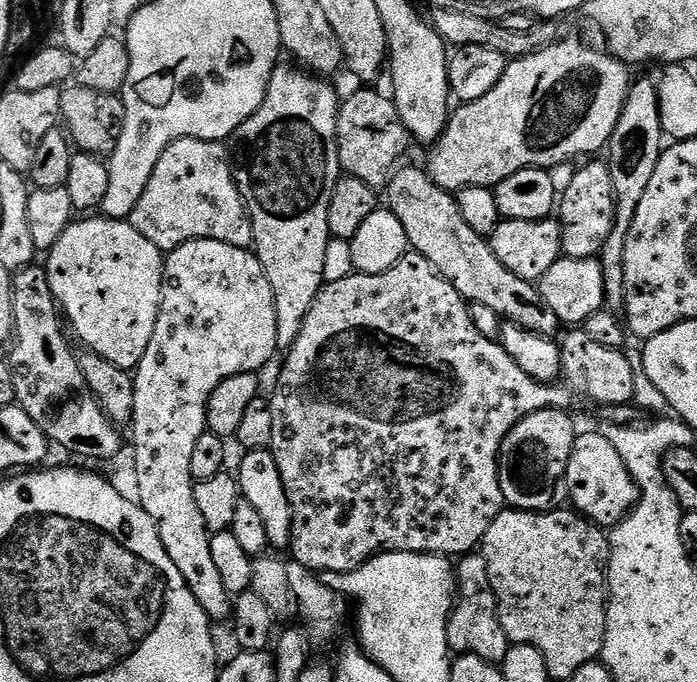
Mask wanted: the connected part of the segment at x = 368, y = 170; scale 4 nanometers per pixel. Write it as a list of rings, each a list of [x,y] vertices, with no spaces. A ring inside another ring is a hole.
[[[356,92],[340,106],[338,118],[338,158],[347,175],[362,178],[370,187],[384,190],[397,171],[404,151],[410,145],[408,127],[404,125],[391,95],[380,92]]]

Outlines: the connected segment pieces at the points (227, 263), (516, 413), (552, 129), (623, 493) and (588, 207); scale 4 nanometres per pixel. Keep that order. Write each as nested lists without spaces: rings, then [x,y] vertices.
[[[191,240],[182,246],[178,246],[173,252],[167,253],[164,261],[164,297],[160,303],[160,313],[154,330],[154,338],[150,338],[150,346],[146,346],[146,354],[134,369],[136,390],[132,420],[134,425],[136,424],[136,472],[140,475],[138,503],[140,507],[147,510],[150,518],[156,520],[156,525],[160,528],[162,542],[166,546],[170,558],[174,558],[174,566],[178,566],[178,570],[182,570],[182,578],[186,578],[194,598],[198,598],[202,610],[208,615],[208,619],[213,622],[224,620],[227,616],[229,619],[233,615],[234,600],[226,590],[221,575],[218,574],[218,565],[214,562],[214,554],[211,553],[212,536],[202,518],[202,510],[198,508],[198,502],[196,501],[196,484],[192,479],[194,454],[198,446],[198,438],[202,438],[208,428],[208,404],[211,403],[212,395],[216,393],[218,386],[222,382],[226,382],[228,378],[234,378],[238,374],[259,373],[260,368],[266,367],[271,362],[272,355],[276,352],[276,343],[281,343],[281,340],[282,338],[278,334],[278,314],[274,302],[274,290],[266,278],[266,270],[256,256],[255,251],[230,246],[226,242],[218,242],[217,240]]]
[[[407,251],[404,257],[394,266],[390,266],[390,270],[386,270],[382,274],[366,274],[361,272],[347,276],[342,282],[334,282],[333,284],[325,284],[316,296],[316,301],[311,311],[308,312],[307,319],[300,330],[299,335],[294,338],[293,348],[288,354],[288,361],[284,364],[284,369],[280,372],[280,388],[284,391],[284,425],[282,423],[278,428],[278,439],[274,444],[274,455],[278,462],[278,468],[282,474],[282,480],[286,486],[288,501],[292,504],[292,522],[294,531],[294,548],[296,544],[295,563],[303,566],[303,568],[311,568],[317,574],[325,574],[324,572],[340,572],[339,574],[347,574],[353,572],[355,568],[359,568],[365,560],[372,559],[373,556],[382,552],[427,552],[434,556],[446,556],[449,558],[460,558],[465,554],[471,553],[473,550],[481,547],[486,530],[490,530],[490,526],[494,522],[494,518],[498,518],[498,514],[504,511],[506,501],[502,494],[502,486],[500,485],[500,447],[504,444],[504,439],[508,437],[510,432],[514,430],[514,426],[518,426],[518,422],[522,422],[522,418],[526,418],[530,414],[534,414],[538,410],[546,410],[547,408],[563,408],[569,407],[568,403],[572,400],[572,392],[568,388],[560,388],[556,384],[543,384],[534,378],[530,378],[530,374],[526,374],[518,366],[518,362],[514,362],[514,358],[510,358],[510,354],[506,354],[506,350],[499,342],[495,340],[487,340],[476,327],[472,325],[472,313],[469,305],[464,297],[458,294],[458,290],[454,290],[454,286],[450,281],[441,276],[435,268],[429,264],[425,256],[419,256],[417,252]]]
[[[557,39],[529,56],[507,61],[501,80],[488,94],[468,103],[461,103],[449,115],[440,139],[431,145],[426,171],[438,187],[457,193],[466,186],[495,189],[510,174],[527,168],[547,168],[575,161],[576,156],[588,158],[607,149],[618,120],[628,101],[628,89],[634,83],[629,65],[607,50],[599,52],[580,40]]]
[[[598,430],[581,431],[577,435],[568,469],[564,471],[568,492],[572,495],[575,511],[585,515],[594,524],[615,526],[636,507],[640,489],[618,450]]]
[[[592,158],[577,167],[574,182],[559,197],[558,219],[562,230],[564,256],[599,257],[602,246],[606,246],[606,238],[610,238],[616,225],[616,194],[612,181],[612,169],[605,161],[603,164],[600,158]]]

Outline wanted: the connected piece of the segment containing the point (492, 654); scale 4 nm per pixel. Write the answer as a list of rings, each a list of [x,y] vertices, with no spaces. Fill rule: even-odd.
[[[468,554],[458,564],[459,596],[448,618],[448,646],[453,653],[486,658],[491,664],[500,664],[506,658],[510,641],[502,630],[500,607],[492,593],[490,570],[482,554]]]

